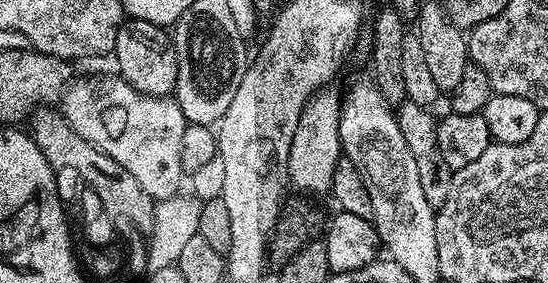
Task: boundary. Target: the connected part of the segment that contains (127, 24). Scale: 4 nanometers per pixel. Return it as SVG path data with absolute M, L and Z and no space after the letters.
M127 17L116 32L116 44L112 55L118 61L117 73L137 94L164 98L174 94L178 79L178 61L173 37L163 27L148 20Z

